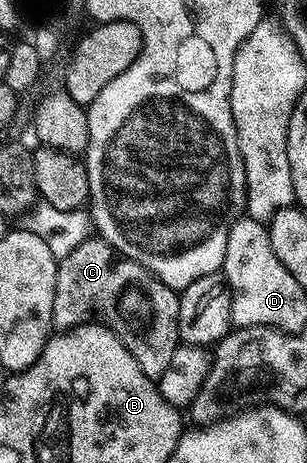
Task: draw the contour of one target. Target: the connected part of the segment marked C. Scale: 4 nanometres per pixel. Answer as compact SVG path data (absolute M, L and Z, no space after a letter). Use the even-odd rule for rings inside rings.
M100 237L86 239L59 260L56 292L53 293L53 323L54 327L66 330L83 322L78 315L88 315L106 325L125 324L127 313L120 308L125 305L126 290L135 291L144 302L150 306L148 316L153 322L152 337L147 343L144 353L144 365L151 369L161 369L168 365L172 353L180 346L178 338L178 296L175 288L164 285L155 279L149 271L145 271L139 263L131 259L119 258L110 244Z

